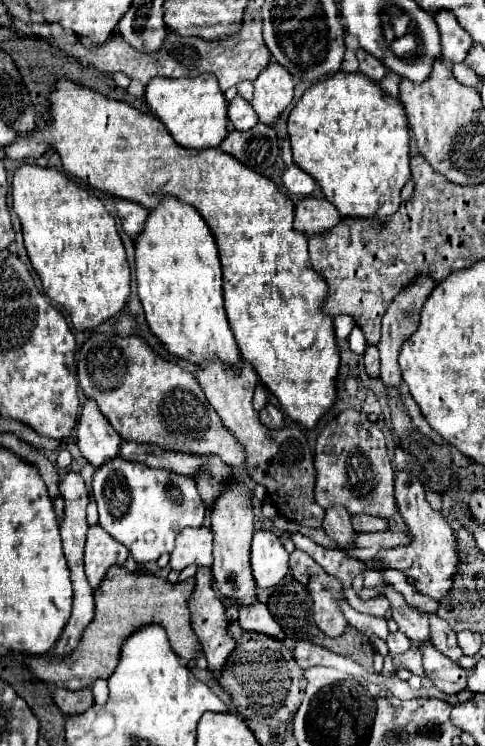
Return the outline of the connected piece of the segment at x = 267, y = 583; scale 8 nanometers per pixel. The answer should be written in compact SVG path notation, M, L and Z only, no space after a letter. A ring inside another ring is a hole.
M258 529L250 547L250 569L258 587L274 587L288 573L288 553L280 537L272 531Z

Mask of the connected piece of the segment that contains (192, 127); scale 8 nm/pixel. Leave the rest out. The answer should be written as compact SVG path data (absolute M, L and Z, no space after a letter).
M202 73L196 77L168 79L154 77L146 85L146 101L152 113L168 127L170 135L186 149L210 149L218 147L226 131L226 99L218 87L218 79L212 73Z

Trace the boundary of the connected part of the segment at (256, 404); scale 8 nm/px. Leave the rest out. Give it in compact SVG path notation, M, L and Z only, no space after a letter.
M259 384L254 392L253 396L253 407L259 414L260 410L266 405L268 399L268 393L264 385Z

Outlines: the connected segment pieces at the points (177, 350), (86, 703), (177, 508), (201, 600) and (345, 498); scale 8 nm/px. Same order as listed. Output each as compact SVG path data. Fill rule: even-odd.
M164 195L158 207L150 209L134 247L136 285L146 323L168 353L194 365L214 357L236 365L240 351L226 319L218 245L202 215L178 197Z
M56 687L54 693L52 693L52 697L54 697L54 703L60 707L60 711L64 715L84 713L94 703L92 689L90 687L82 687L78 691L70 691L70 689L64 689L64 687Z
M122 457L108 459L96 469L92 477L92 495L98 505L100 525L116 541L128 547L136 563L156 561L162 553L170 553L176 535L184 527L202 527L206 513L206 505L198 495L194 479L166 469L124 461ZM116 489L122 489L122 493L128 493L130 497L118 497Z
M200 567L198 573L196 573L196 587L194 587L194 593L190 595L188 599L188 607L190 607L190 617L192 617L192 629L194 633L198 635L200 639L200 645L204 649L204 655L206 655L206 661L208 661L208 667L212 671L220 671L220 667L224 665L224 659L230 655L234 643L232 643L232 637L226 635L226 613L224 613L224 605L220 601L220 597L214 593L212 589L212 569L210 567Z
M342 411L330 421L316 441L316 503L324 509L342 505L350 515L366 513L382 519L398 515L394 499L394 469L388 457L384 433L364 413Z

